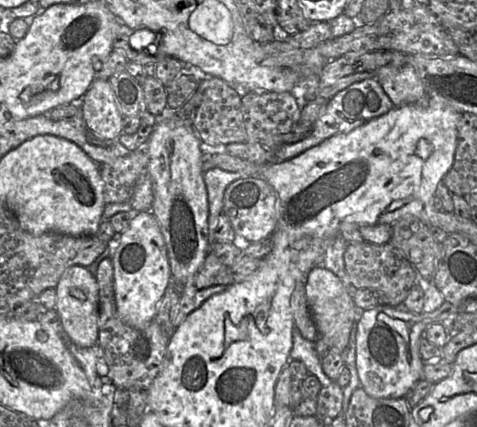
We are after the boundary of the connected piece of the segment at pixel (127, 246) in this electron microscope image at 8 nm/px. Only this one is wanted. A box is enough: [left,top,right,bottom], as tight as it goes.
[112,211,172,328]

